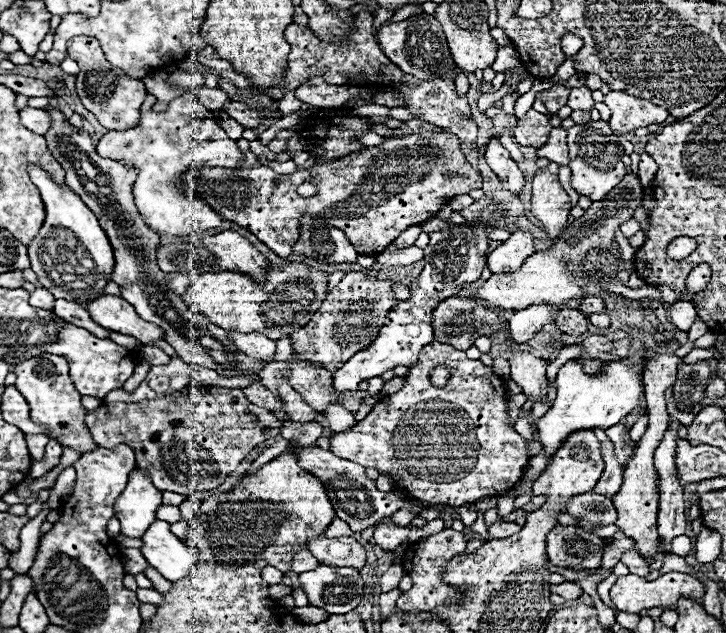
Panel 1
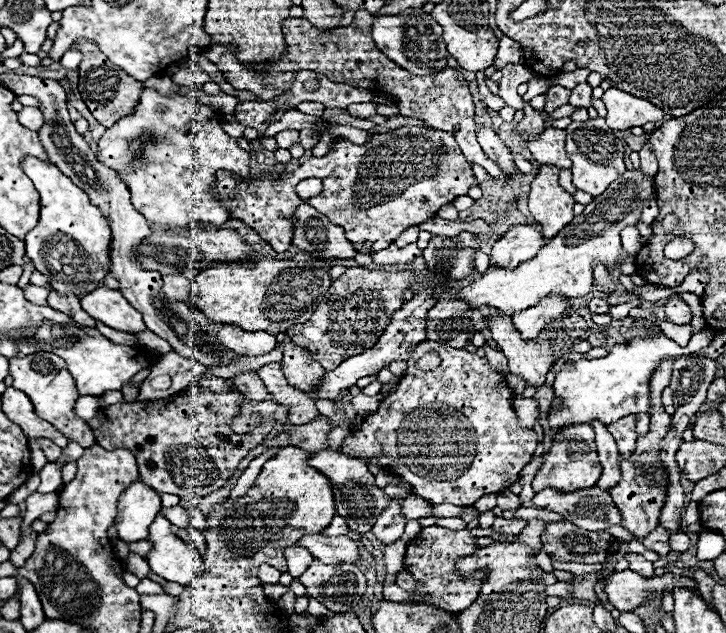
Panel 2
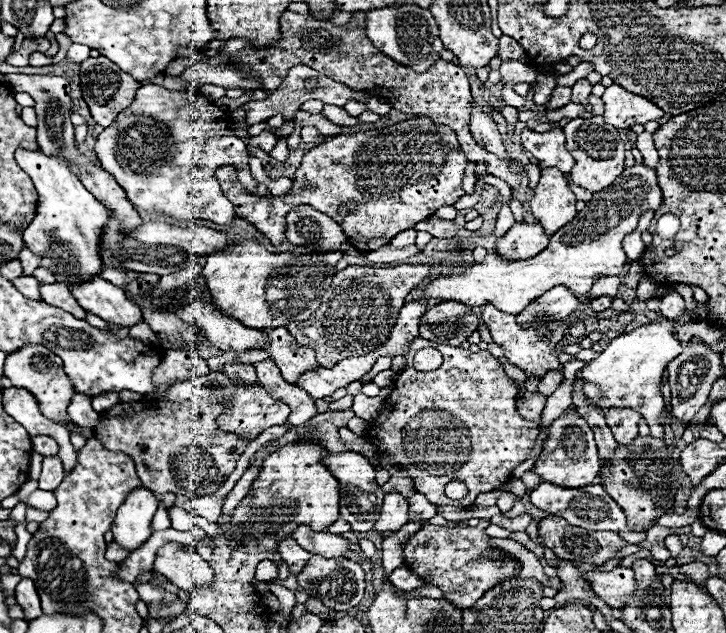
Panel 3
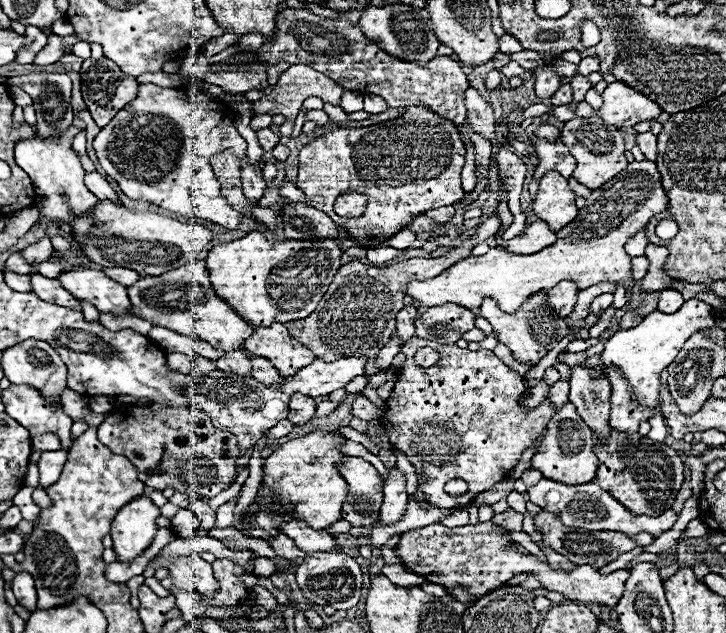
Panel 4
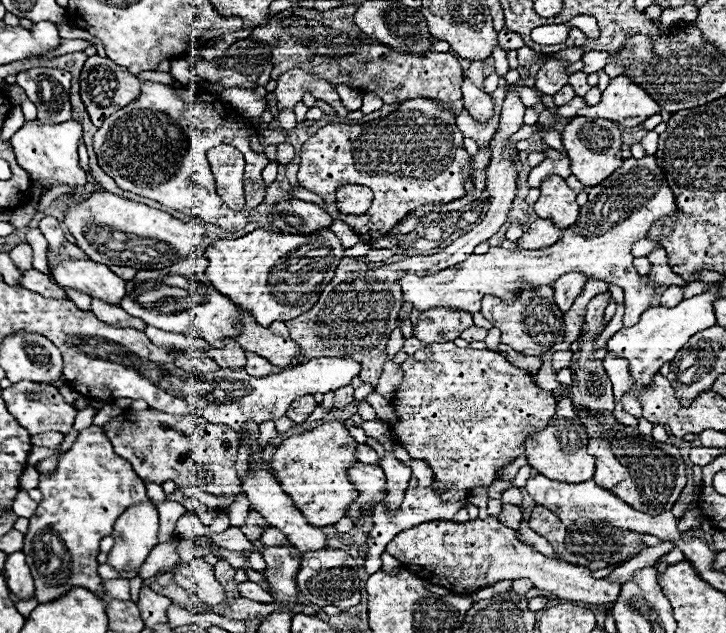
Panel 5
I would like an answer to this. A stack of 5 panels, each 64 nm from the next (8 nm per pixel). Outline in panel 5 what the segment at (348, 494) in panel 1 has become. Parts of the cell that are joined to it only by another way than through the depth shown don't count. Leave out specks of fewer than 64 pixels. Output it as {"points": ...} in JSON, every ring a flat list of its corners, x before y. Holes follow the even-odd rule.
{"points":[[354,462,348,468,348,480,354,484,354,488,358,490,358,498,356,502,352,502,346,510,346,518,354,520,358,516,358,510,364,510,364,506,372,506,376,508,376,504,380,504,386,498,386,478,382,468,374,466,374,464,362,464,362,462]]}

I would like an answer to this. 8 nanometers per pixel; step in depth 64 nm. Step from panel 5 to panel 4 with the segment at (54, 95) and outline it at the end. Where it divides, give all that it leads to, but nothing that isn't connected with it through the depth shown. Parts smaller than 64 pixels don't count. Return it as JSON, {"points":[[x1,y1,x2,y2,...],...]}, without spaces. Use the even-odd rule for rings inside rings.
{"points":[[32,72,8,78,8,86,18,86,32,96,36,108,36,132,42,138,62,134,72,124,70,90,72,82,68,74,58,72]]}

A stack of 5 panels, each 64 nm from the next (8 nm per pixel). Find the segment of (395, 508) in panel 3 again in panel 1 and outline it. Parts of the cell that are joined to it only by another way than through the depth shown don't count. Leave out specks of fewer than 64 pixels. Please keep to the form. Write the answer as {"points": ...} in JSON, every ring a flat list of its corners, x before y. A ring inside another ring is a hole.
{"points":[[384,518,384,522,378,524,378,528,374,530,374,540,384,552,394,552,404,542,404,538,408,538,408,534,408,528,388,524,388,518]]}

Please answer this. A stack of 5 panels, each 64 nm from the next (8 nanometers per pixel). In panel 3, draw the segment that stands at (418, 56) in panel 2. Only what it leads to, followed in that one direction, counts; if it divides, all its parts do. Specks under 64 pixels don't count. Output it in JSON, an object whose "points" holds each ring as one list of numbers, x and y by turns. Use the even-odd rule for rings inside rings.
{"points":[[404,4,398,8,386,6,378,8,366,14,366,34,374,42,374,46,386,54,388,58,394,58,402,66,410,66,416,72,430,70,440,58,440,52,444,50,444,44,440,40,438,24,434,22,430,10,424,10,416,4]]}

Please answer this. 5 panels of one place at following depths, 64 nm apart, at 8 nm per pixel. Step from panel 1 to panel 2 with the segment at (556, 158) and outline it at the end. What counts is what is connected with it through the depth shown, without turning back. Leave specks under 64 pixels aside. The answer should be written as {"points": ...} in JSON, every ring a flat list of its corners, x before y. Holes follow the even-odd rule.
{"points":[[546,128,546,132,538,140,526,142,526,146,530,148,530,152,532,152,536,162,554,164,560,170,564,170,564,168,572,166,564,142,566,142,566,132,564,130,560,130,560,128]]}

